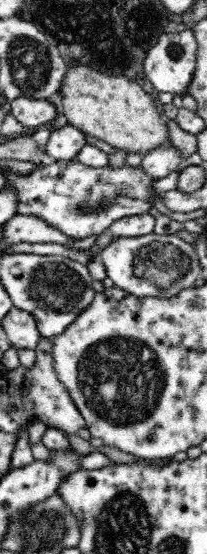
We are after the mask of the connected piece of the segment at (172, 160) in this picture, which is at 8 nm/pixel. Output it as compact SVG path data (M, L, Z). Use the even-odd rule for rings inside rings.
M169 141L169 145L157 147L153 151L149 151L147 155L143 156L140 167L150 177L156 180L167 177L172 171L179 169L182 157L179 155L179 149Z

